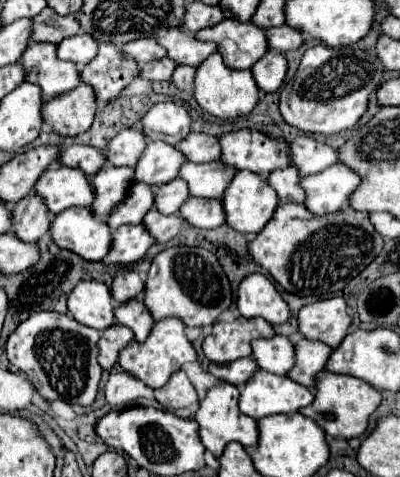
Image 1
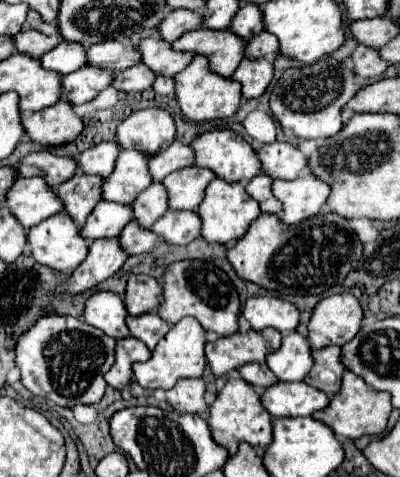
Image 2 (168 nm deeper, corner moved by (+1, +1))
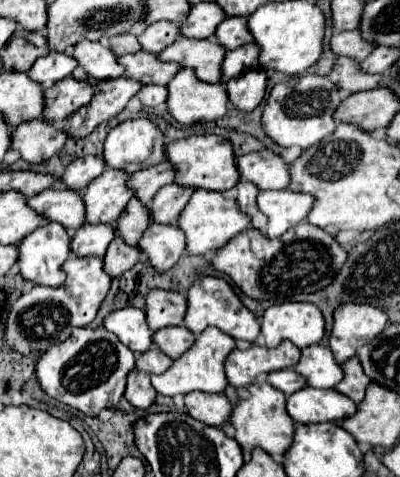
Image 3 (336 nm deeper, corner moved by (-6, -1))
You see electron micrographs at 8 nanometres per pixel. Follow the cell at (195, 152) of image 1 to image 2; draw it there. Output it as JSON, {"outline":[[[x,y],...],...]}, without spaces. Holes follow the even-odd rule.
{"outline":[[[172,142],[172,146],[160,154],[148,158],[148,170],[152,174],[152,182],[162,182],[170,172],[188,168],[194,164],[194,152],[190,146],[182,142]]]}

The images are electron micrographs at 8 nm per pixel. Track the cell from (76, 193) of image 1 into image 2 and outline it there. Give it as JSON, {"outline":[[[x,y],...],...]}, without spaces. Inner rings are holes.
{"outline":[[[18,178],[14,186],[8,188],[4,208],[8,208],[20,226],[28,230],[60,212],[62,202],[42,178]]]}

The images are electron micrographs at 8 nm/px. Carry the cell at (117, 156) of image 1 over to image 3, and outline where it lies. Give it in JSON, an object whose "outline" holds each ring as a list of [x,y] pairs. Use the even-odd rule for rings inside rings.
{"outline":[[[83,156],[67,166],[67,170],[61,176],[61,182],[71,190],[85,192],[91,180],[95,180],[95,176],[101,176],[103,170],[105,170],[105,160],[101,156]]]}

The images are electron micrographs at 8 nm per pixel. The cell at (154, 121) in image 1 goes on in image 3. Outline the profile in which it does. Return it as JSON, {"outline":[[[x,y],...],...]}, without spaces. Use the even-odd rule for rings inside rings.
{"outline":[[[137,118],[137,120],[127,120],[119,126],[115,126],[105,140],[105,152],[103,152],[105,164],[109,168],[121,168],[129,174],[133,174],[133,166],[137,168],[147,168],[155,166],[165,160],[165,134],[159,130],[159,126],[149,120],[149,118]]]}

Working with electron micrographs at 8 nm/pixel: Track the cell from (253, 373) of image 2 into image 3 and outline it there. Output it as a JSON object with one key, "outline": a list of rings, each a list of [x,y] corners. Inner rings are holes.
{"outline":[[[283,368],[283,370],[277,370],[277,372],[267,374],[267,382],[273,388],[281,390],[283,394],[287,394],[287,396],[291,396],[293,392],[305,388],[305,380],[299,374],[295,374],[291,368]]]}

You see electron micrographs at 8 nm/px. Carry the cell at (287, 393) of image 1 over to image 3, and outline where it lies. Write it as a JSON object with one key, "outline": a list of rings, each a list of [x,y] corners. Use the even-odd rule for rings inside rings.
{"outline":[[[303,388],[287,398],[285,408],[297,424],[313,424],[353,416],[357,404],[335,390]]]}

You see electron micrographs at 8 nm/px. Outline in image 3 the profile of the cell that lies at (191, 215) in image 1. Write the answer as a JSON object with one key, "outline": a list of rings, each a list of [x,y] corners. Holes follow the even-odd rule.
{"outline":[[[151,224],[139,240],[139,248],[159,272],[165,272],[177,264],[177,260],[185,254],[185,244],[187,238],[181,228],[173,224]]]}

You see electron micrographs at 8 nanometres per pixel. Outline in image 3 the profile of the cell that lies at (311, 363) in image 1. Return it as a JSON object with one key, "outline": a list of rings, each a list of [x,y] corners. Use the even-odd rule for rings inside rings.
{"outline":[[[357,356],[349,358],[347,362],[343,362],[341,370],[343,370],[343,380],[335,386],[335,390],[341,392],[341,394],[345,394],[345,396],[349,396],[351,400],[355,400],[359,404],[363,400],[365,388],[367,388],[367,384],[371,380],[367,380],[367,376],[365,376],[365,372],[363,372]]]}

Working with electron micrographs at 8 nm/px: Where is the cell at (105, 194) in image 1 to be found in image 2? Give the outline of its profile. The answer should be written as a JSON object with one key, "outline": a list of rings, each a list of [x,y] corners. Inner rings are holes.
{"outline":[[[76,172],[68,182],[62,182],[60,186],[52,188],[60,202],[64,202],[64,210],[68,212],[68,216],[76,220],[76,226],[82,226],[88,214],[100,202],[102,182],[104,178],[100,176],[86,176]]]}

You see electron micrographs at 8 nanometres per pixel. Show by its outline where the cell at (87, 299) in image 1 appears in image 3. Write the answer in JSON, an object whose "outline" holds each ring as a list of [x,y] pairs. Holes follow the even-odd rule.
{"outline":[[[127,306],[105,316],[103,326],[113,332],[129,350],[145,352],[151,346],[151,330],[147,328],[143,310]]]}

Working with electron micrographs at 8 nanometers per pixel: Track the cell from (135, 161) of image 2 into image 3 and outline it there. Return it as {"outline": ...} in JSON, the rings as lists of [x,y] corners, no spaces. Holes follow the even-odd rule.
{"outline":[[[107,168],[103,176],[95,178],[83,200],[87,208],[87,222],[117,222],[127,202],[135,196],[133,188],[127,188],[129,174],[115,168]]]}

